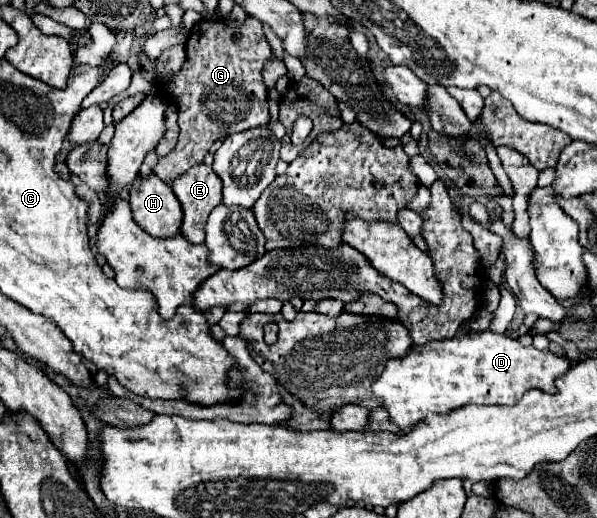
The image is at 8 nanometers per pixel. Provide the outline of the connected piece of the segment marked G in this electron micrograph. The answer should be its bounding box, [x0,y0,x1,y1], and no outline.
[153,17,271,185]

